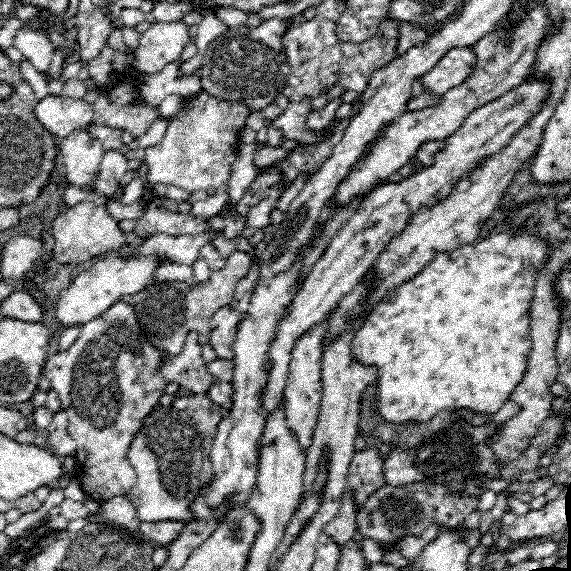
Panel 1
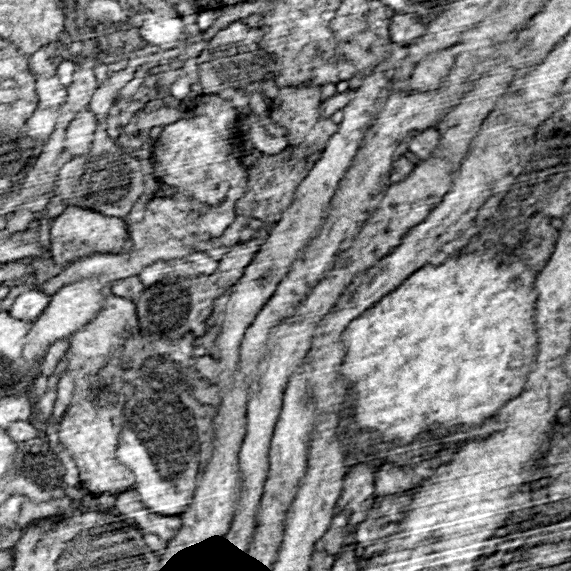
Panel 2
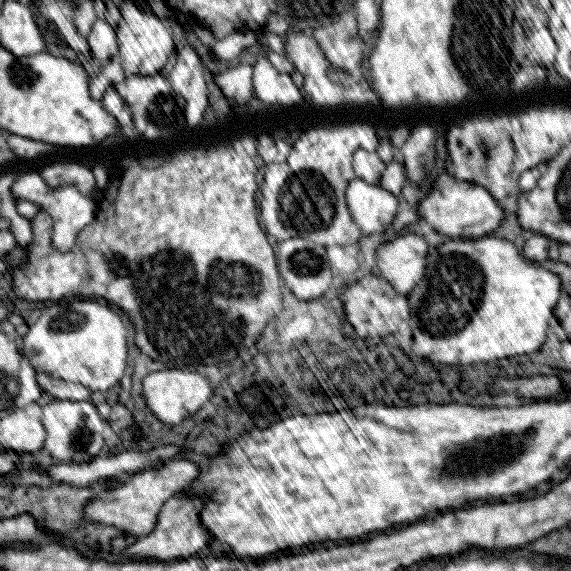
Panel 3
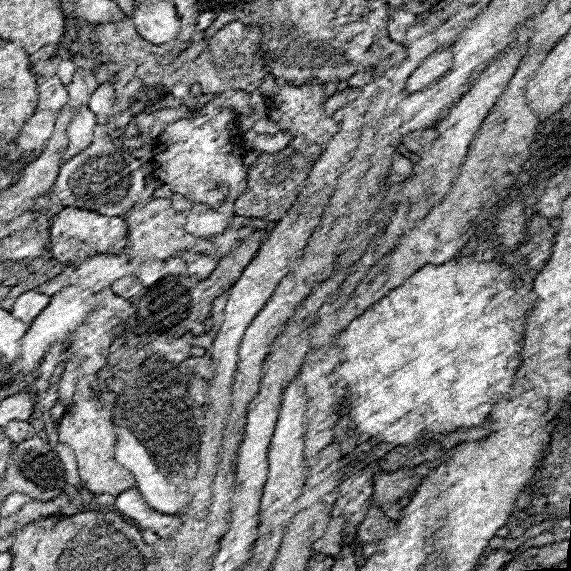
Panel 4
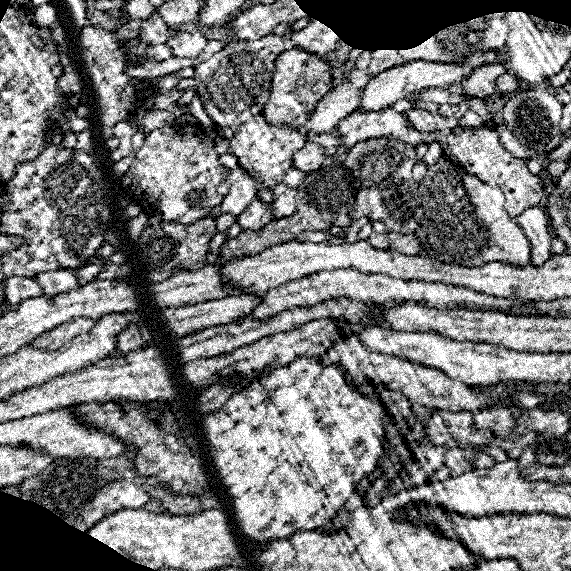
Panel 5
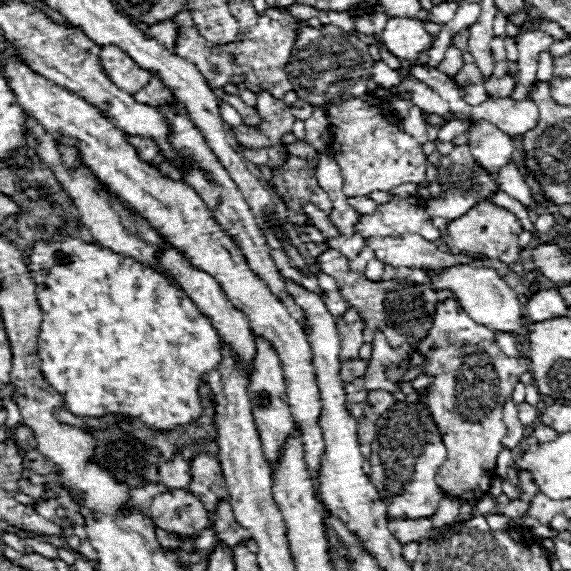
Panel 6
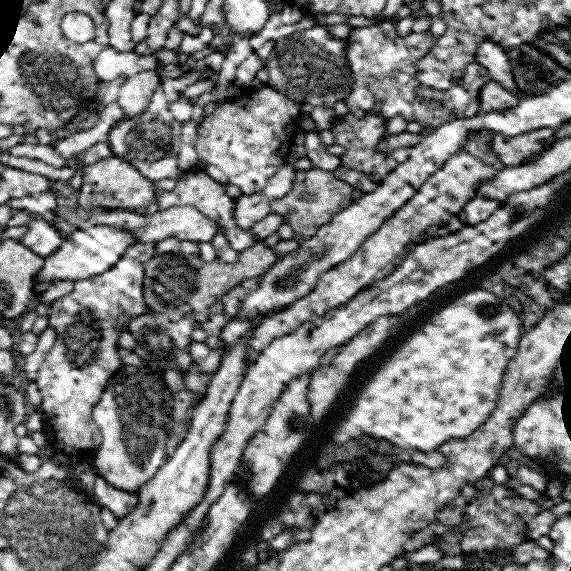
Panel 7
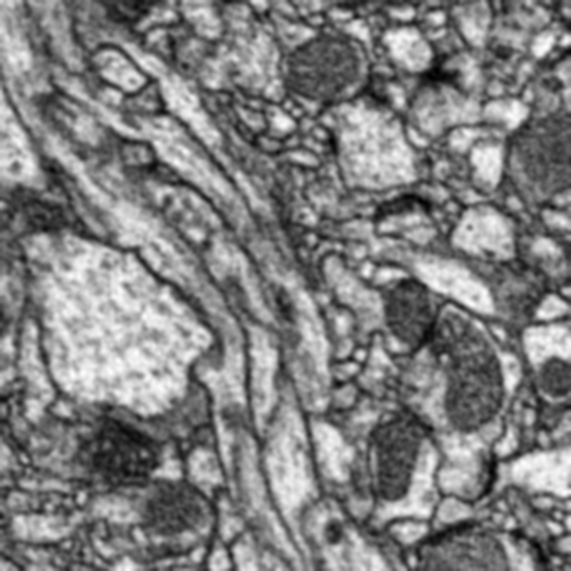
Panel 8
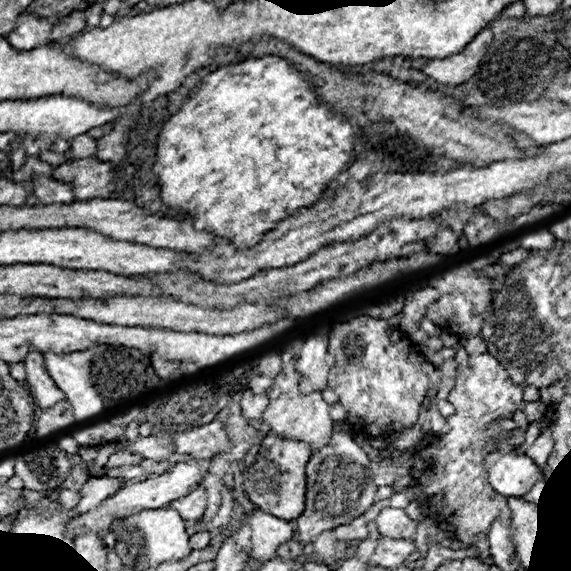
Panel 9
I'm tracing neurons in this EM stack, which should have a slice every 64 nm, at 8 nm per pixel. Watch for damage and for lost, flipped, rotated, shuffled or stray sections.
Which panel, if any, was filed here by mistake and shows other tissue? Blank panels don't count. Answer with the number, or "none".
3

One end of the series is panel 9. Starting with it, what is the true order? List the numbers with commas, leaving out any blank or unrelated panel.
9, 5, 4, 2, 7, 6, 1, 8

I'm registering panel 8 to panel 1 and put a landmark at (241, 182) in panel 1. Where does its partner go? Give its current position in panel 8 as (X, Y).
(329, 182)

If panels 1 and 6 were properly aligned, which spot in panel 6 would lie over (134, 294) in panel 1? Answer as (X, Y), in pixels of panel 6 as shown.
(436, 294)

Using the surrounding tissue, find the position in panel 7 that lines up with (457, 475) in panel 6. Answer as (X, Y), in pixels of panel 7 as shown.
(80, 432)

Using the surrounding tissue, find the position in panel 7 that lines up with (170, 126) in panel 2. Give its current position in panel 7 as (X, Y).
(225, 105)

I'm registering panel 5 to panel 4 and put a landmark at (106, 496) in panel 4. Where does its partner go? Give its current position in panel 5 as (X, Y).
(537, 195)

